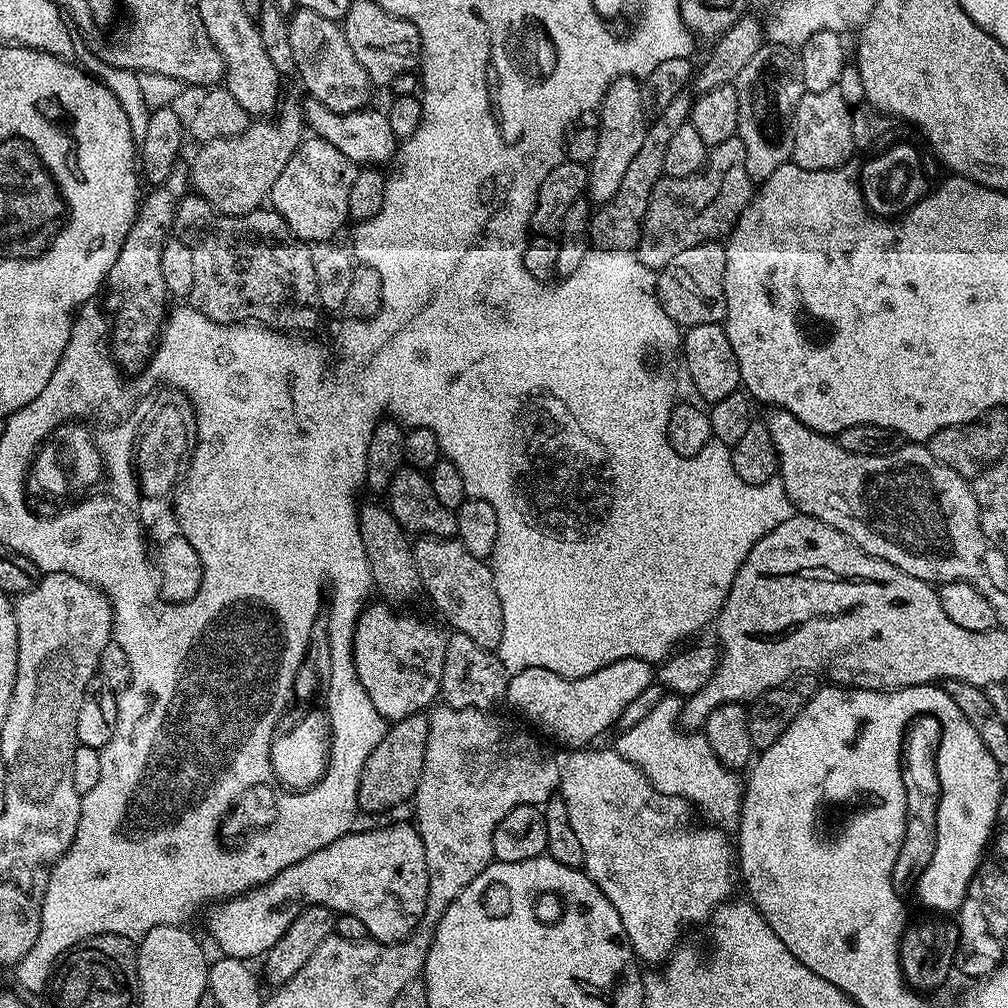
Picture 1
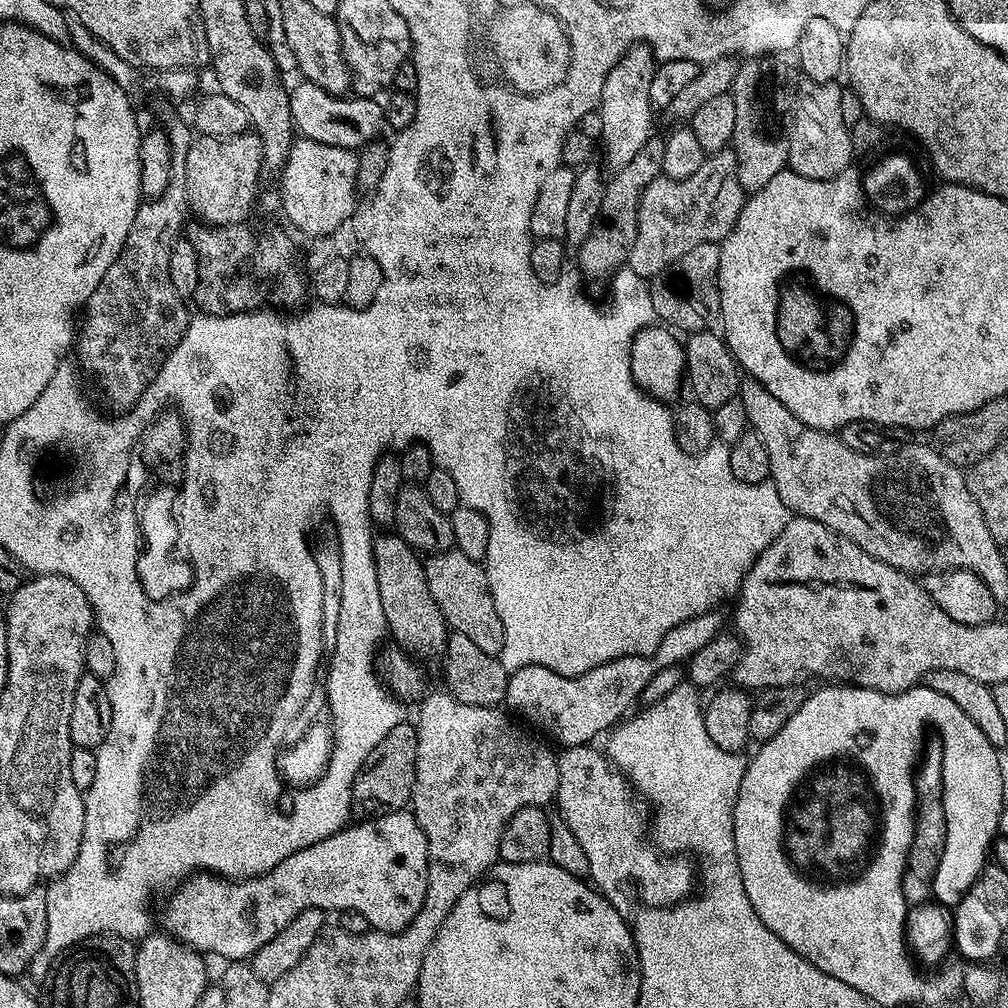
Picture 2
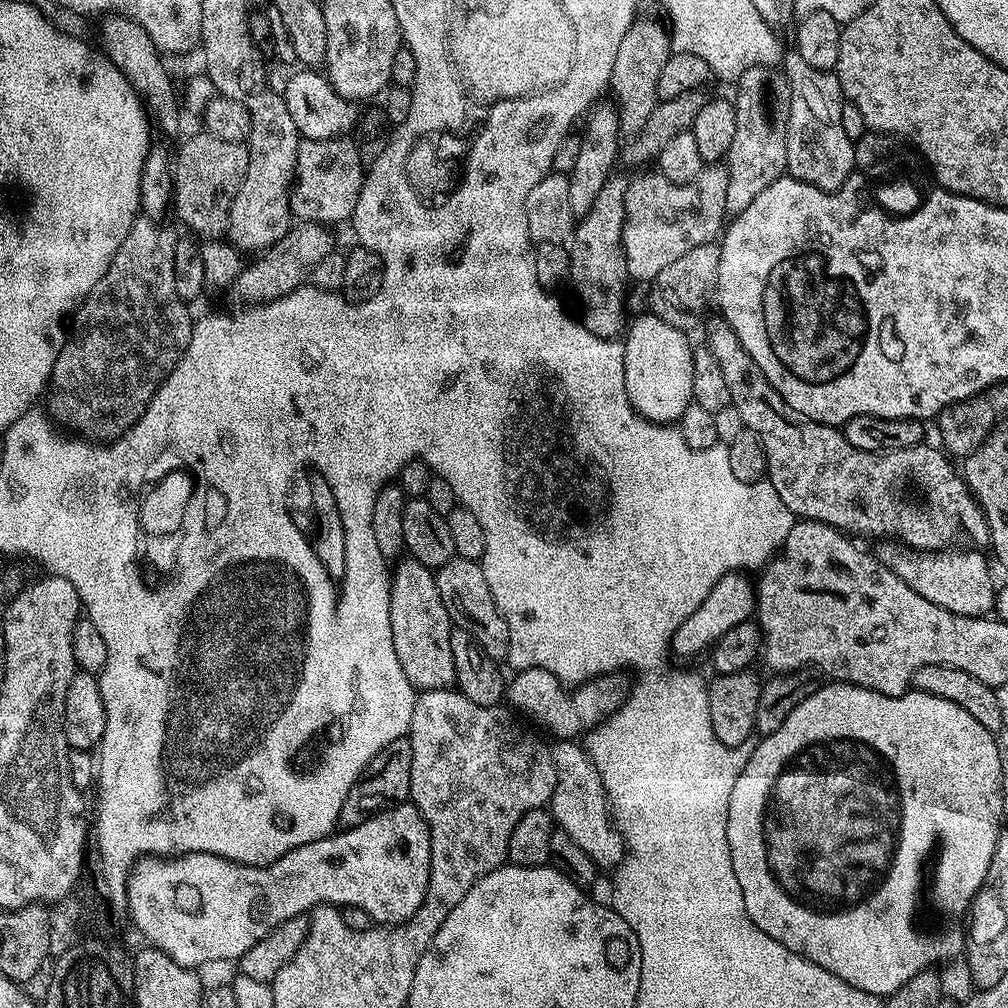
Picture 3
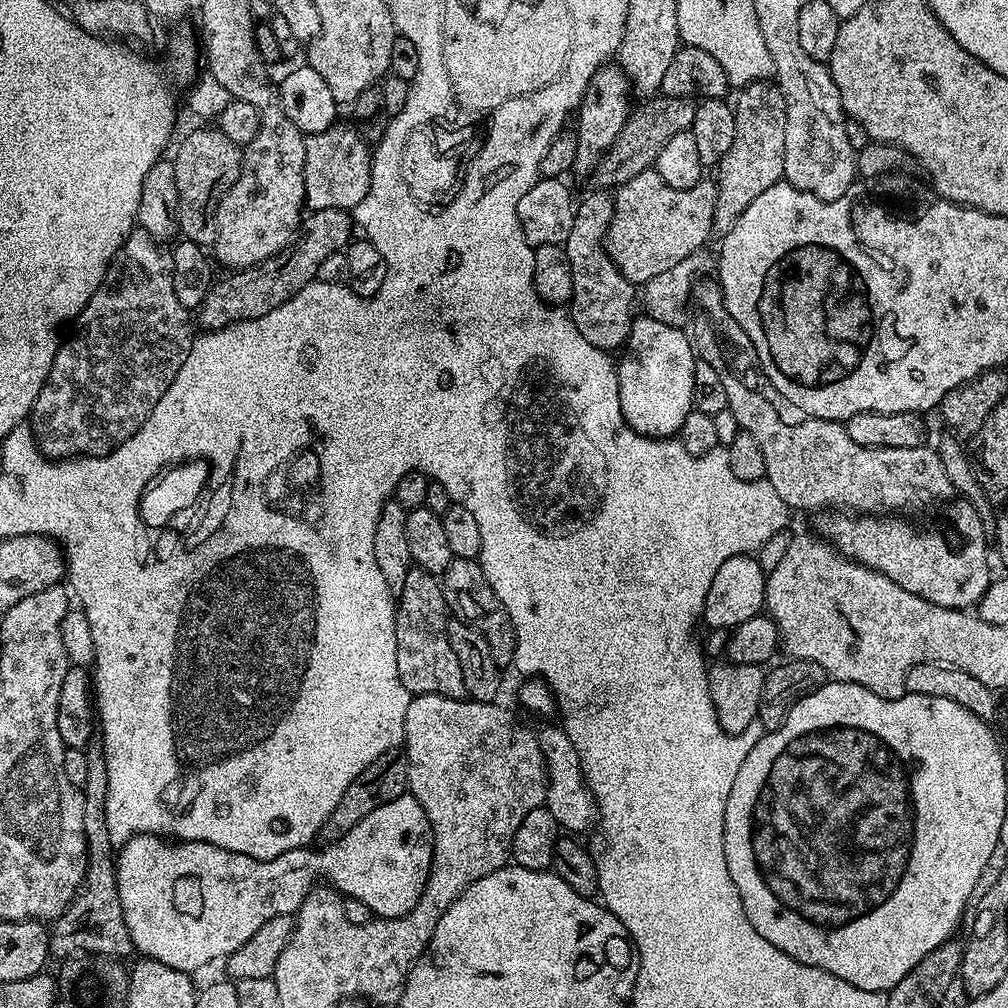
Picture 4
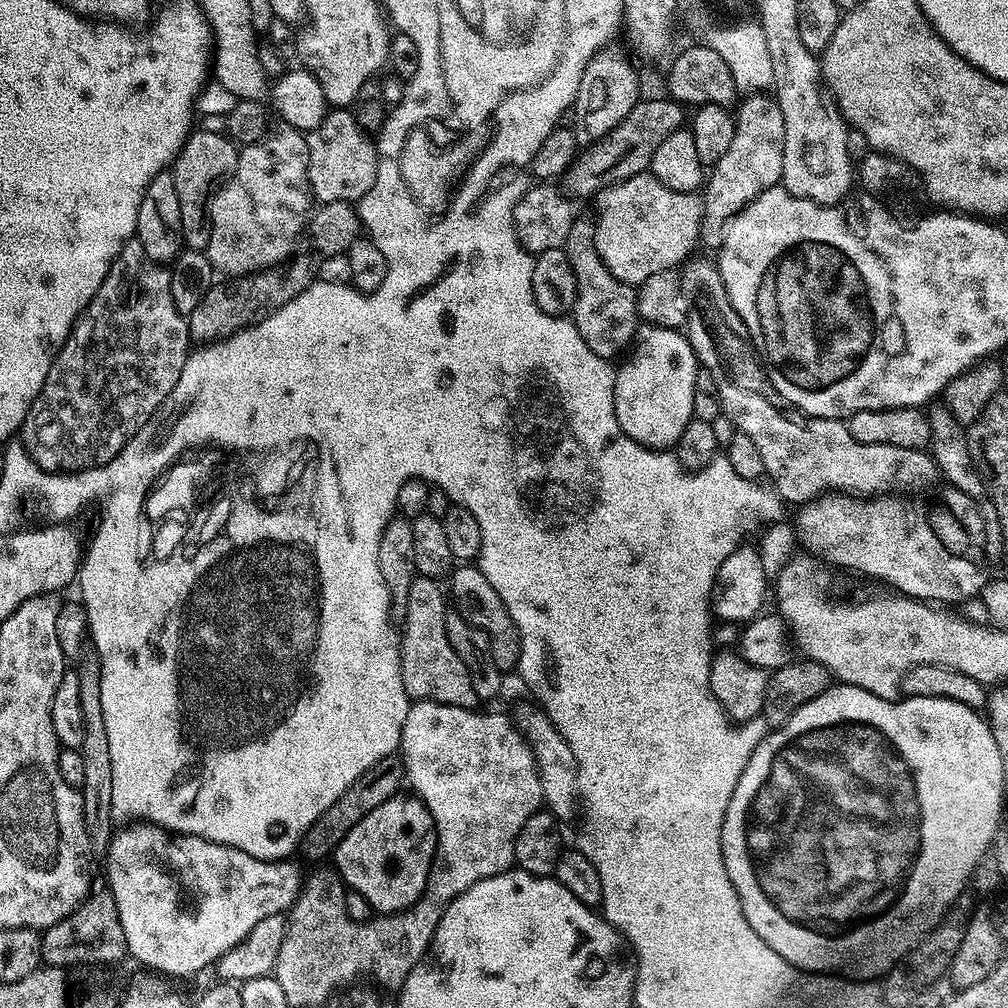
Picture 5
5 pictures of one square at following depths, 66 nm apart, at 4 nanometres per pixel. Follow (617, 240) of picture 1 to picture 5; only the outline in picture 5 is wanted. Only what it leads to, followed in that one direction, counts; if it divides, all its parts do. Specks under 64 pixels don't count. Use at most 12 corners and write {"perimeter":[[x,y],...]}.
{"perimeter":[[589,221],[563,249],[576,279],[570,313],[606,361],[637,335],[636,288],[610,274]]}

